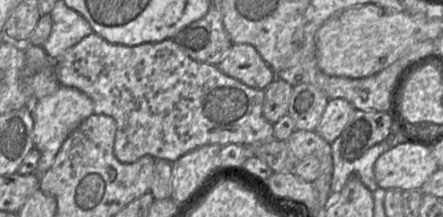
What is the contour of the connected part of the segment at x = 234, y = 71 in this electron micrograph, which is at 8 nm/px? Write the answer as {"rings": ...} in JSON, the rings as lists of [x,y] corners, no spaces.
{"rings":[[[232,44],[217,66],[226,75],[255,89],[265,89],[276,78],[274,70],[251,44]]]}

